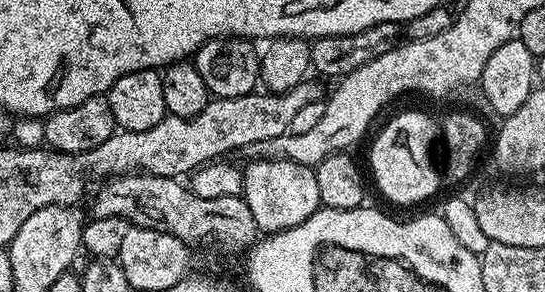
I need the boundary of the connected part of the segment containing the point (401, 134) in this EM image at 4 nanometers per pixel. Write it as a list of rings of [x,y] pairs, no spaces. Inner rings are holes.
[[[404,111],[396,115],[376,135],[368,151],[368,163],[372,166],[370,179],[392,203],[408,207],[428,199],[440,187],[442,175],[438,163],[432,160],[432,146],[438,143],[438,123],[424,111]]]

